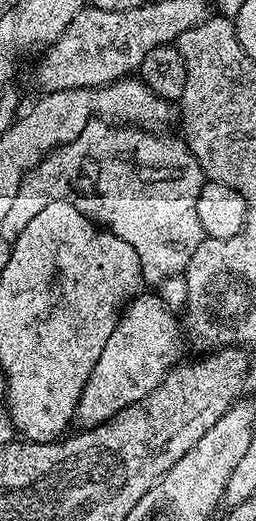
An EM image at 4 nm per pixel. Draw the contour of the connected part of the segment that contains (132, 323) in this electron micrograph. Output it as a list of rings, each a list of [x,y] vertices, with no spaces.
[[[141,293],[120,312],[118,325],[98,357],[76,406],[77,424],[81,428],[97,427],[114,418],[119,411],[140,403],[153,391],[168,372],[181,362],[184,339],[180,336],[177,316],[156,293]]]

